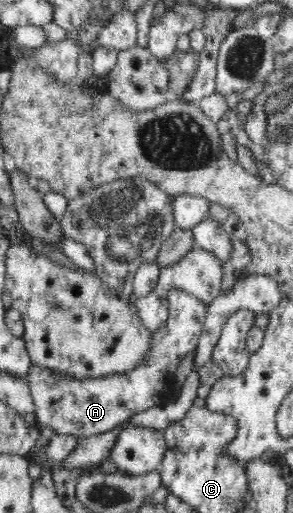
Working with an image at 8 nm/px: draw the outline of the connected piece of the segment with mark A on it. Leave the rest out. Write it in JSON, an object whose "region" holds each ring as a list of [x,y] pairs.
{"region":[[[182,288],[172,289],[167,297],[168,319],[166,325],[153,331],[151,358],[131,372],[87,380],[72,380],[30,366],[28,382],[34,412],[38,424],[51,426],[59,434],[89,437],[114,430],[134,414],[153,407],[163,407],[175,389],[175,372],[181,358],[195,350],[206,317],[203,301],[193,297]]]}

